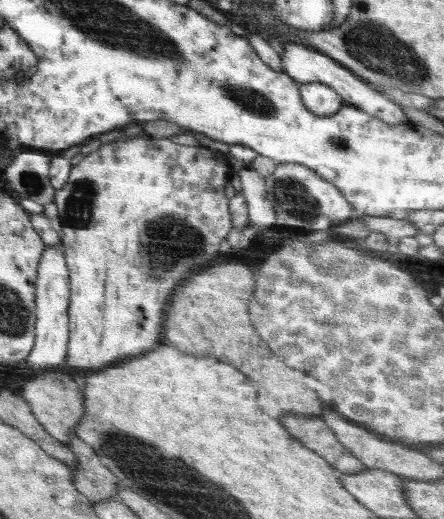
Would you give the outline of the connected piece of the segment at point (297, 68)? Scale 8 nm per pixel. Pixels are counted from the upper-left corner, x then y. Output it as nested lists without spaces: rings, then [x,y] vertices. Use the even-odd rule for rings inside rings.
[[[304,42],[286,43],[284,51],[281,53],[281,64],[283,64],[283,71],[299,84],[323,83],[328,85],[337,92],[337,95],[342,97],[346,105],[357,107],[361,111],[367,111],[369,115],[375,115],[383,123],[403,125],[408,121],[408,117],[401,106],[391,101],[380,88],[369,87],[371,85],[369,82],[359,79],[359,76],[356,76],[346,67],[337,63],[328,55],[304,44]]]

